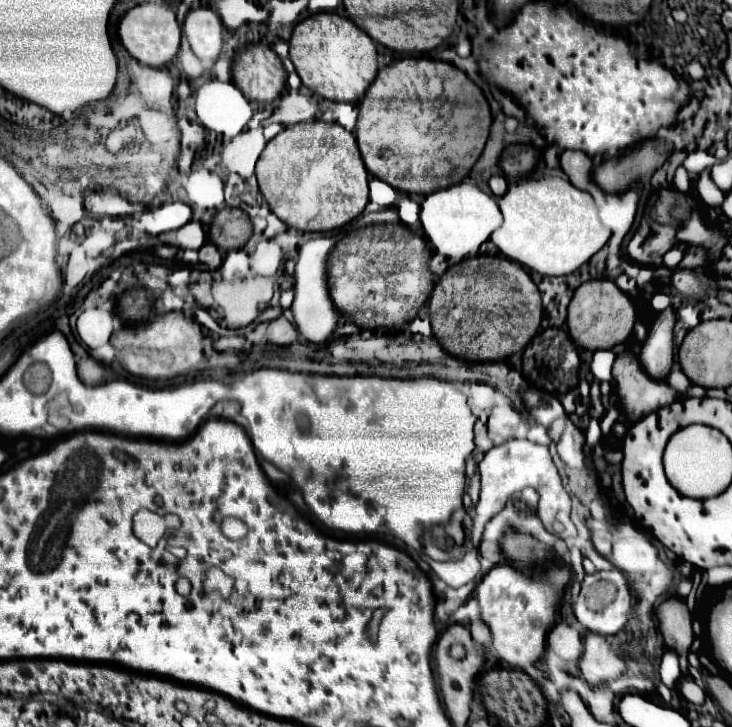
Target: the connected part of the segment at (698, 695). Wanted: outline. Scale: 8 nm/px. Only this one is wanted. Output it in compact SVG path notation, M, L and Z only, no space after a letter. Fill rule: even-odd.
M682 678L682 680L678 682L678 692L680 692L680 696L682 696L684 700L694 702L694 704L698 704L698 706L702 706L704 700L706 700L706 692L704 692L694 680L690 680L690 678Z

